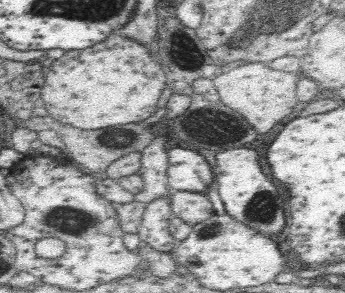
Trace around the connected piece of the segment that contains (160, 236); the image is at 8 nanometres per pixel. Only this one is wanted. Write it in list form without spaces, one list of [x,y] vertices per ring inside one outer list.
[[[168,197],[145,204],[141,215],[141,225],[137,230],[141,240],[160,252],[170,252],[176,246],[177,240],[171,236],[169,229],[172,214]]]

